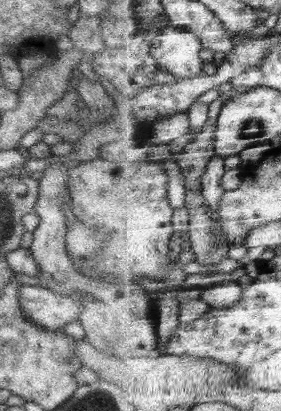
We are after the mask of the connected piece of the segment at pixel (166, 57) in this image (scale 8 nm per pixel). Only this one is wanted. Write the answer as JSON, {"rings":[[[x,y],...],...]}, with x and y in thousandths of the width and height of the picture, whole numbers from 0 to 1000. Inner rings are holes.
{"rings":[[[591,63],[541,97],[537,129],[587,190],[644,195],[733,178],[715,92],[683,73]]]}

